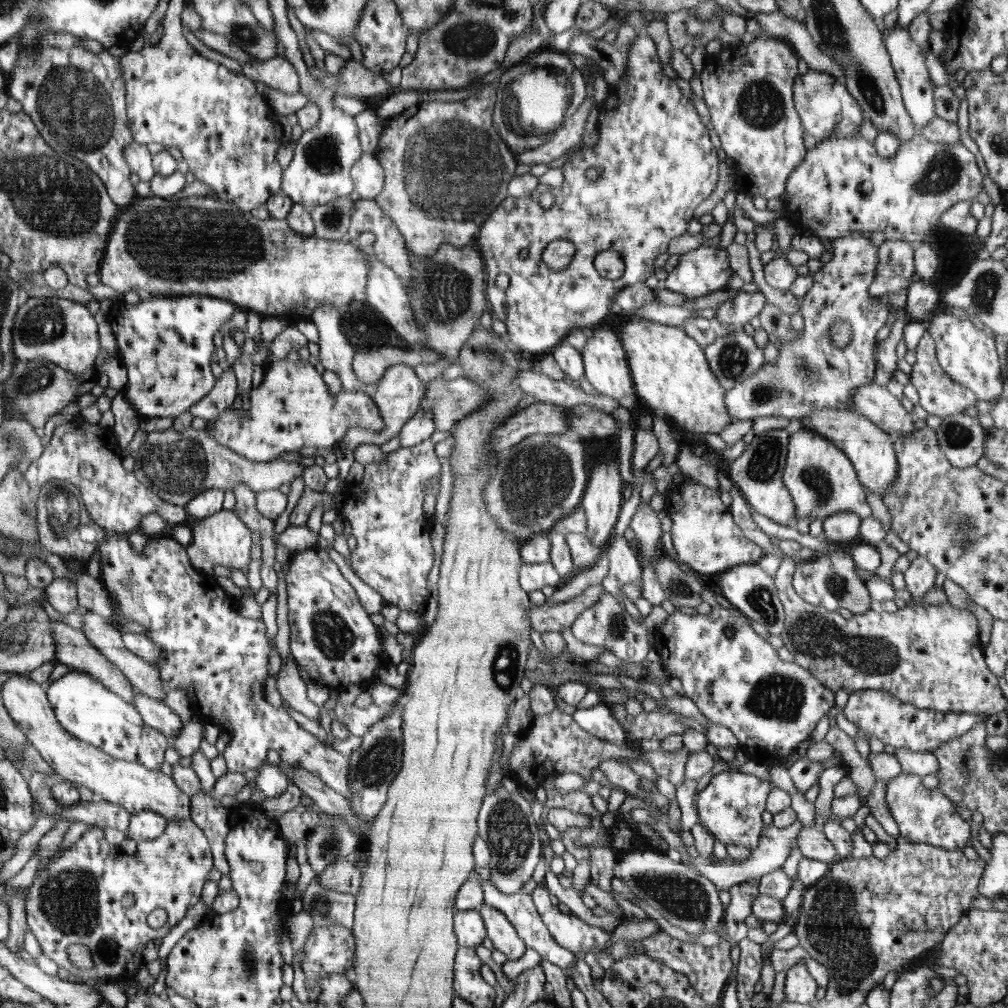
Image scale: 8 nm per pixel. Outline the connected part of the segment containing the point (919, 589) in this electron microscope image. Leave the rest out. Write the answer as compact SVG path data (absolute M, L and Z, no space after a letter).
M916 557L903 573L906 580L906 589L909 597L924 598L936 584L937 570L925 557Z

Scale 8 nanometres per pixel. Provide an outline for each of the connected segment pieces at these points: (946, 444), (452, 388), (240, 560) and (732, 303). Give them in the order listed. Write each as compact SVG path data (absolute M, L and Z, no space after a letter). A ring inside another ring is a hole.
M965 413L946 416L936 432L939 448L955 468L976 466L983 456L985 430L977 418Z
M439 375L425 384L420 410L431 411L438 430L452 432L460 419L489 399L490 393L473 380L464 377L445 380Z
M222 509L212 516L194 522L192 537L191 543L187 546L188 556L191 556L195 568L203 573L213 576L213 568L218 564L229 569L241 569L243 566L248 566L252 561L250 559L252 532L233 510Z
M760 290L752 293L742 291L718 307L715 317L734 330L746 322L756 322L765 306L766 298Z

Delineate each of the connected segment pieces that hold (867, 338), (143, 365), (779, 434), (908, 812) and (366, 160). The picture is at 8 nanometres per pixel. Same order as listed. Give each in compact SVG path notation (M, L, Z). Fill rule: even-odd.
M853 234L844 238L832 240L832 259L823 264L819 272L812 273L812 288L800 300L799 312L804 318L804 329L799 338L791 343L778 343L780 354L774 363L765 363L762 369L757 370L743 383L736 383L734 388L725 392L725 407L727 413L737 420L750 420L760 417L782 417L799 418L808 416L811 412L821 408L852 409L853 390L870 384L875 377L876 363L874 363L874 342L878 342L876 334L885 326L888 318L888 306L892 304L895 308L904 308L907 303L907 288L917 280L922 279L917 274L909 280L909 284L900 292L881 295L881 300L871 299L869 286L875 280L876 265L878 261L878 249L870 243L871 234ZM845 320L851 324L852 340L849 346L844 348L833 345L829 337L829 327L835 322Z
M205 294L152 295L149 300L126 305L123 320L110 319L120 361L127 370L125 399L141 418L175 418L210 394L214 374L210 368L212 338L236 310L232 301Z
M786 429L757 433L746 446L746 450L740 454L740 458L732 463L728 476L747 503L753 506L756 515L787 527L793 527L797 523L796 507L783 482L790 435Z
M901 772L899 776L887 783L886 802L890 814L899 828L899 839L910 843L929 844L962 851L970 840L970 825L956 811L955 804L939 790L928 789L922 785L922 776Z
M363 152L352 165L350 176L361 199L375 200L384 186L384 169L374 152Z

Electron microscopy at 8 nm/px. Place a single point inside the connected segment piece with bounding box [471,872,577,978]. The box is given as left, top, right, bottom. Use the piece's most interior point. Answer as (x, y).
(519, 908)

